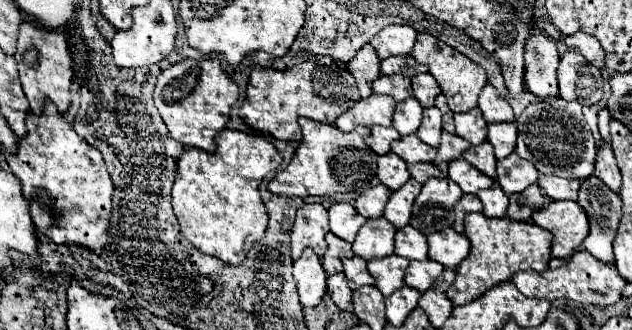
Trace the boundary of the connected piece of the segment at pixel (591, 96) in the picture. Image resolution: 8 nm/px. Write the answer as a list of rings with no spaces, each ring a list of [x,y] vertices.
[[[568,48],[558,66],[558,88],[564,100],[594,104],[602,98],[600,70],[594,64],[586,62],[580,50]]]

